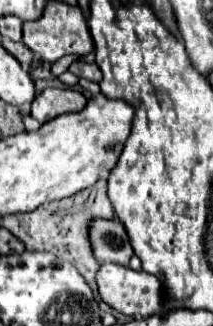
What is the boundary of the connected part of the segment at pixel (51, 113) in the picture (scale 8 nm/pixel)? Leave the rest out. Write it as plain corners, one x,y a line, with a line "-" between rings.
45,89
41,95
35,97
31,103
31,117
37,119
41,125
65,115
65,113
77,113
85,107
87,99
83,93
73,89

